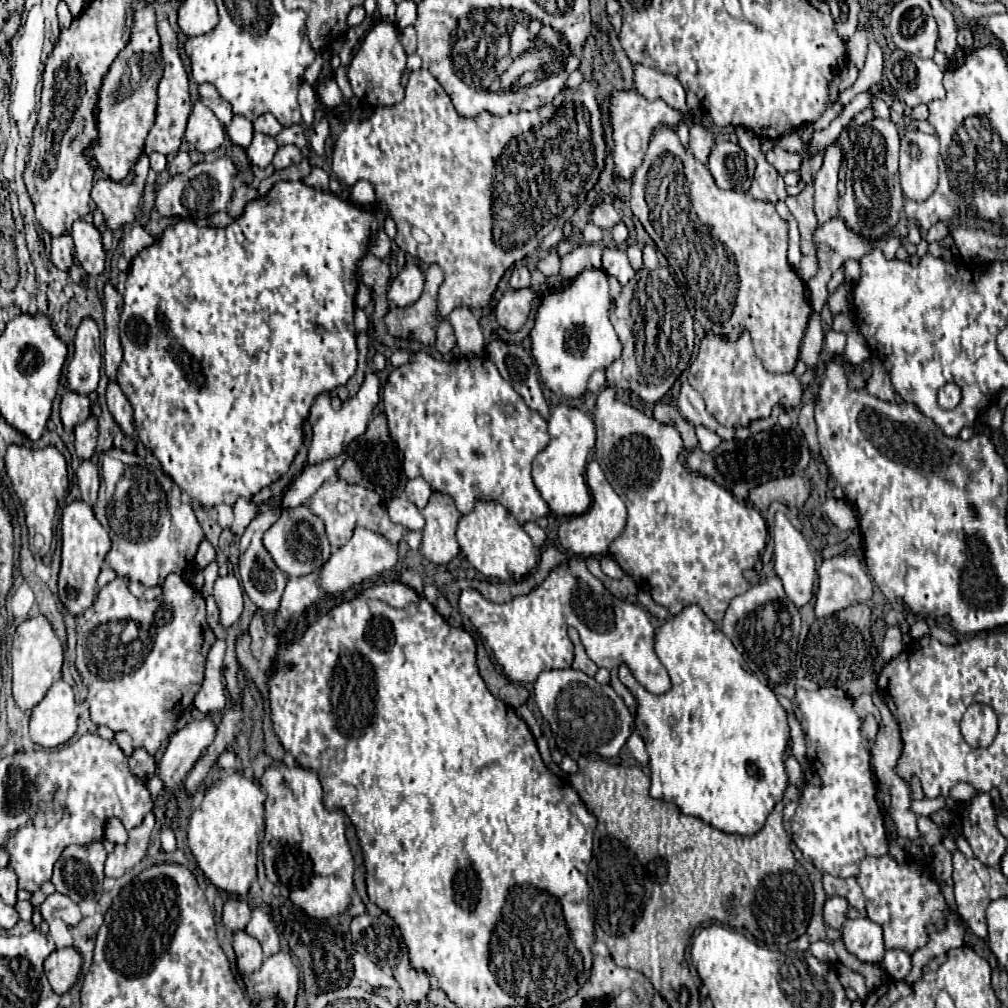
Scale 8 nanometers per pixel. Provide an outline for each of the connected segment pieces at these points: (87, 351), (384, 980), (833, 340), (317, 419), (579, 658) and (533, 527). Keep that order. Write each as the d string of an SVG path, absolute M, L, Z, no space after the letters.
M86 317L74 339L74 357L68 365L68 387L78 393L92 393L100 377L100 329L92 317Z
M356 953L352 961L354 961L354 977L358 977L360 981L370 983L372 987L394 987L394 1002L391 1003L398 1006L398 984L394 977L386 975L376 963L372 963L372 961L370 961L366 955L362 955L362 953Z
M830 329L830 331L826 333L826 351L840 355L840 353L844 351L844 347L846 347L846 333Z
M370 371L366 375L358 395L344 401L338 411L332 411L332 407L330 407L330 393L318 395L318 399L314 401L314 405L310 409L310 417L308 417L308 421L314 429L312 445L310 445L310 451L308 451L308 463L314 465L314 463L320 463L322 459L328 459L328 457L334 457L334 455L342 453L356 437L360 437L366 431L368 421L370 421L372 411L378 405L378 401L380 401L380 377L378 377L376 371Z
M570 627L568 635L570 635L572 643L574 643L574 653L576 653L576 655L574 655L572 667L578 669L578 671L584 671L584 673L590 675L590 677L594 677L596 671L598 671L598 667L596 667L596 663L586 655L586 651L584 651L584 647L582 647L582 641L578 639L578 631L574 631L574 629Z
M524 523L524 531L530 535L530 539L534 541L536 547L542 547L546 541L546 533L536 525L536 523Z

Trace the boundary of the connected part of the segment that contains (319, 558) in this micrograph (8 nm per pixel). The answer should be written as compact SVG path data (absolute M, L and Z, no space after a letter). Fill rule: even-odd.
M304 505L286 509L280 515L280 519L266 531L264 547L272 555L278 569L282 573L286 573L288 577L308 575L308 573L320 569L326 563L326 559L330 557L330 545L328 545L324 527L322 527L322 519L312 515L308 511L308 507L304 507Z

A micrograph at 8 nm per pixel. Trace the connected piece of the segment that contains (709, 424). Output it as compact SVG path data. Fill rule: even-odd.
M682 383L680 395L678 395L678 411L682 413L682 417L692 423L692 425L702 425L710 431L714 431L716 435L720 435L722 439L734 439L732 431L722 427L708 411L704 405L704 399L700 397L698 391L694 391L688 383Z

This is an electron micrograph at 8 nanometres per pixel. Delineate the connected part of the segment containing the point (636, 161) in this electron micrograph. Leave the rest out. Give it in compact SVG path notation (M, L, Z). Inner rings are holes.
M618 91L612 95L612 127L614 127L614 173L618 177L632 177L632 169L638 167L642 163L642 157L646 153L648 147L648 139L650 133L654 131L654 127L658 125L678 125L678 121L682 119L682 115L678 115L678 111L670 109L666 103L662 103L662 99L656 101L648 101L644 99L640 93L634 91Z

